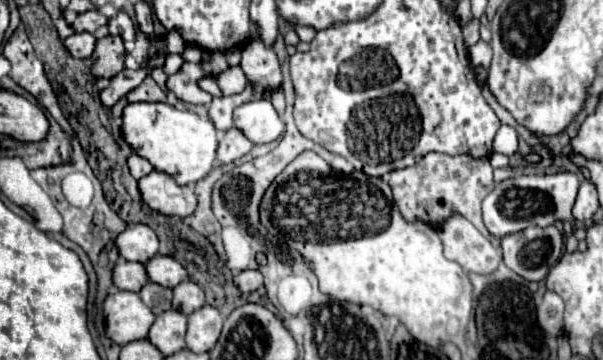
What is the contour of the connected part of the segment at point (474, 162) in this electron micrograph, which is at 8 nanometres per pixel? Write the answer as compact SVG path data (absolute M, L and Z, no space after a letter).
M428 154L414 166L390 172L388 184L394 194L394 202L408 222L424 222L430 226L442 224L448 216L460 214L470 220L496 248L500 238L490 234L482 220L482 200L496 188L494 168L488 158L472 158L470 154Z

